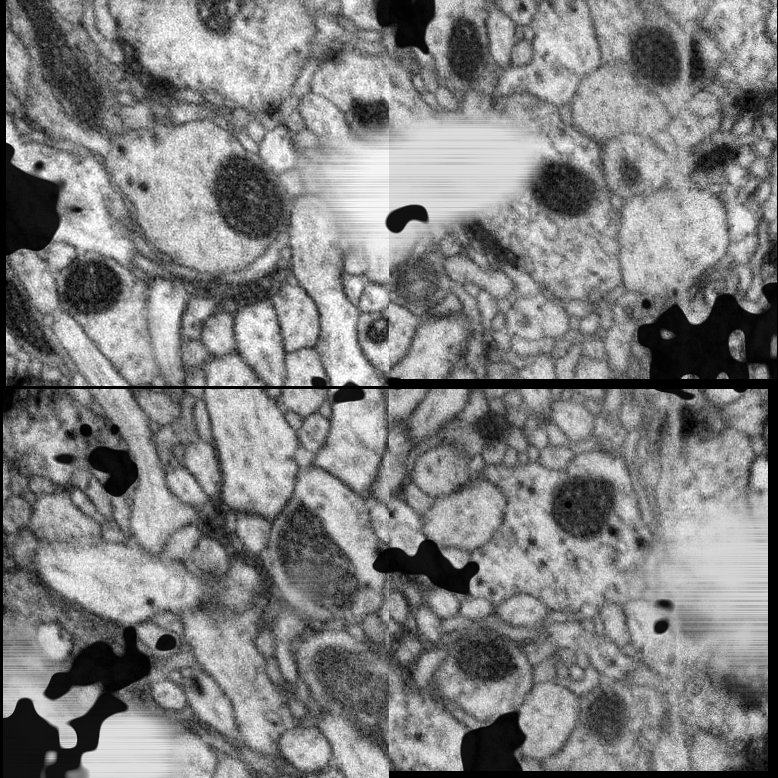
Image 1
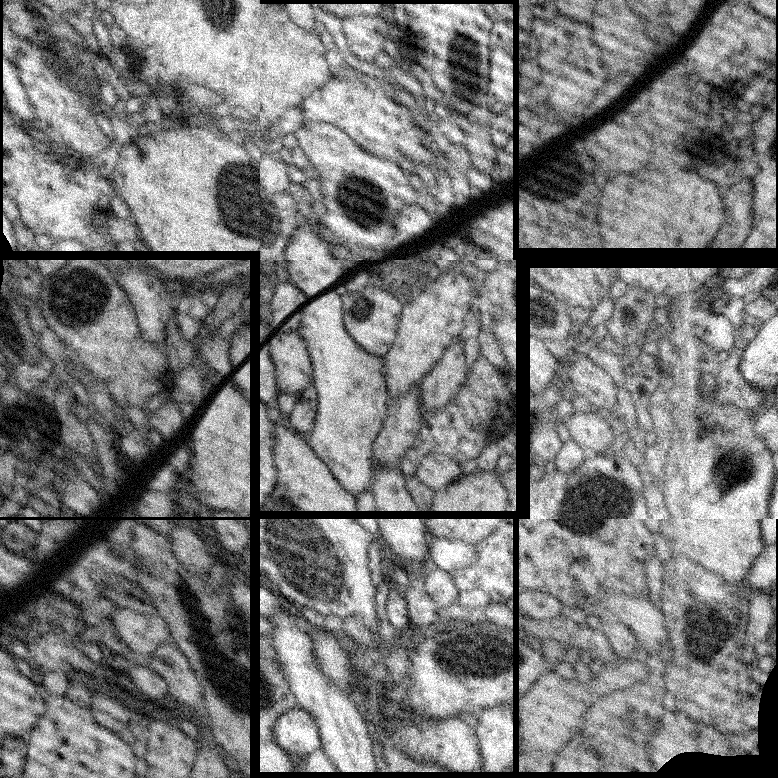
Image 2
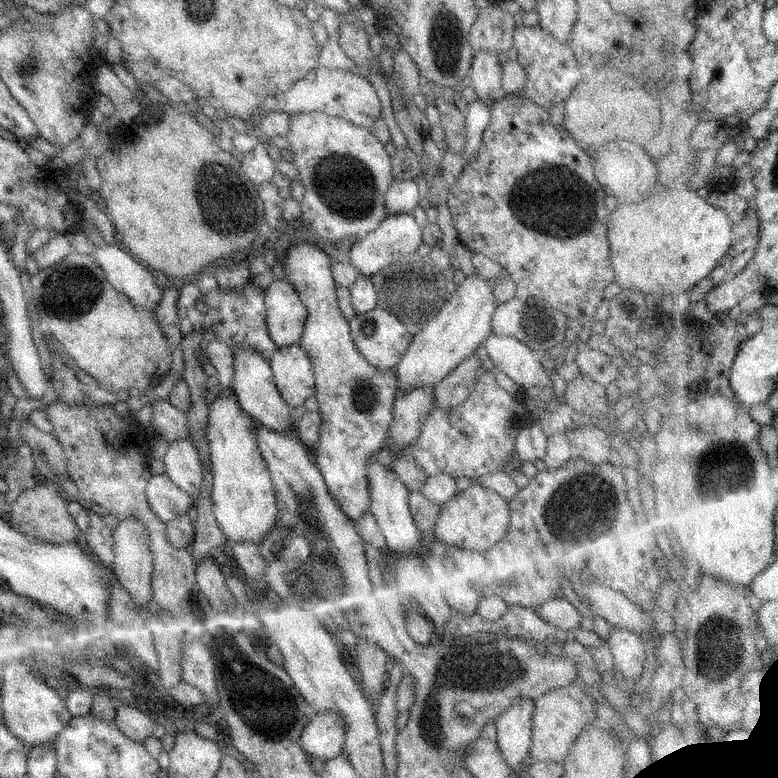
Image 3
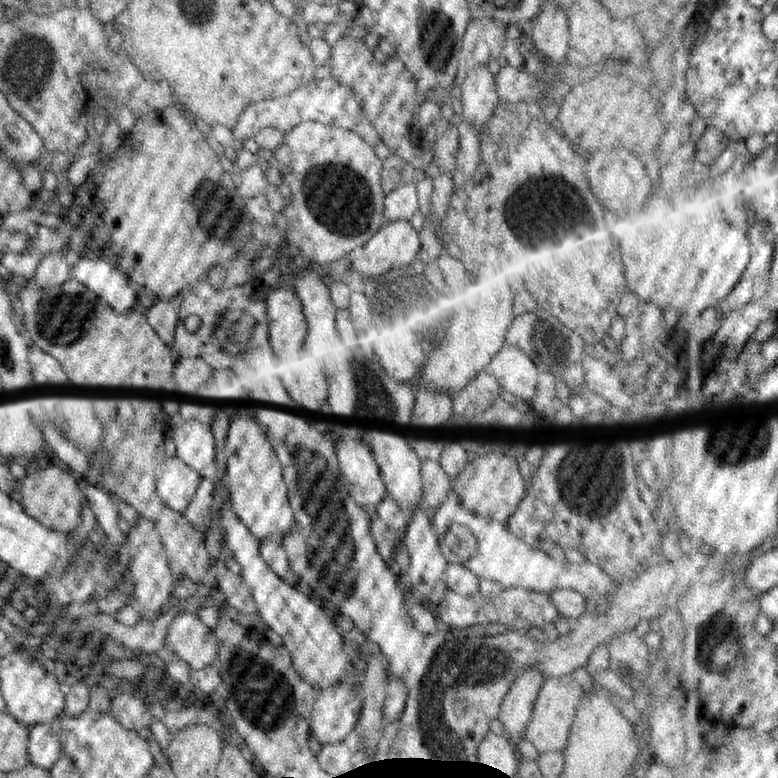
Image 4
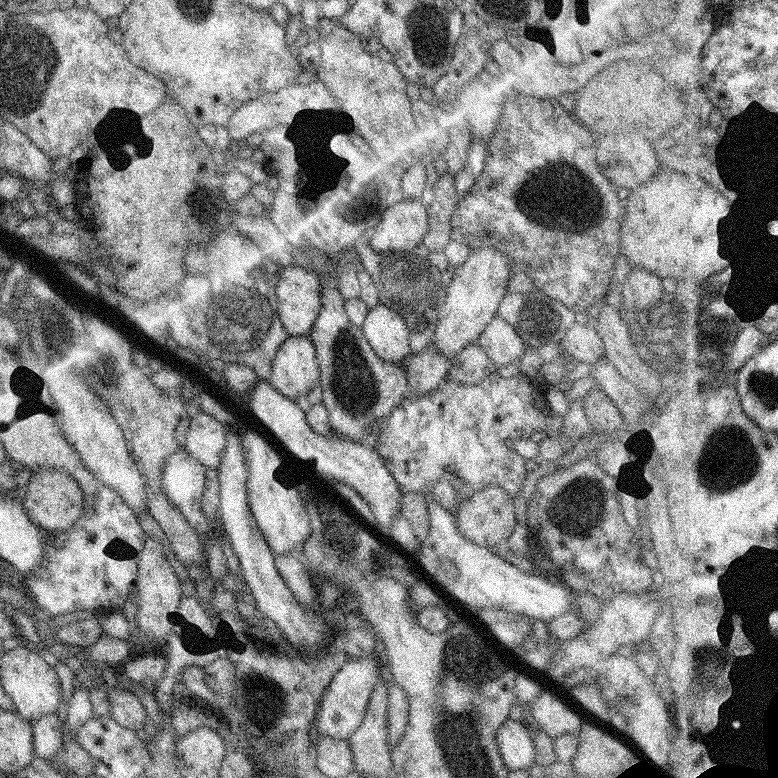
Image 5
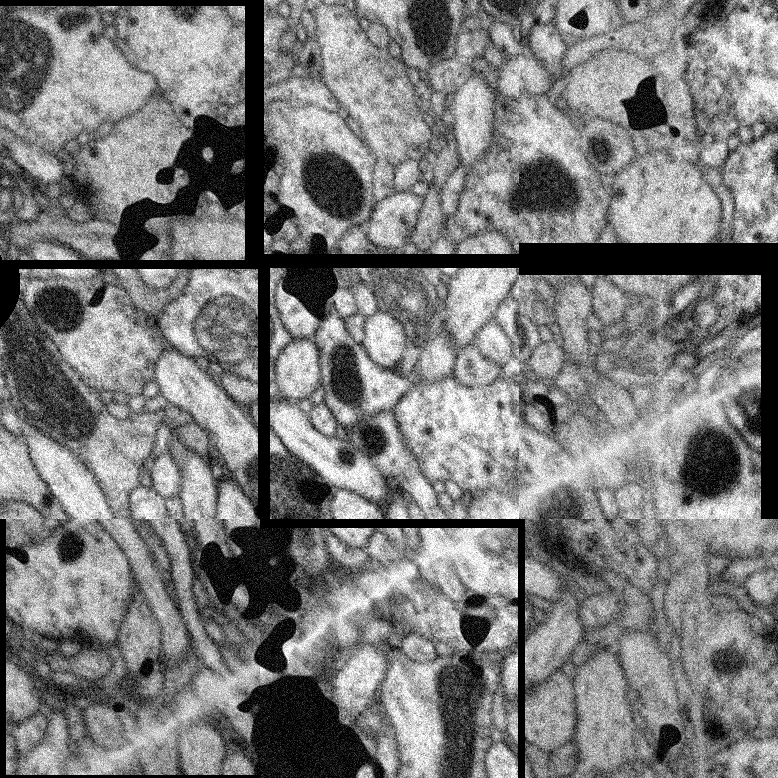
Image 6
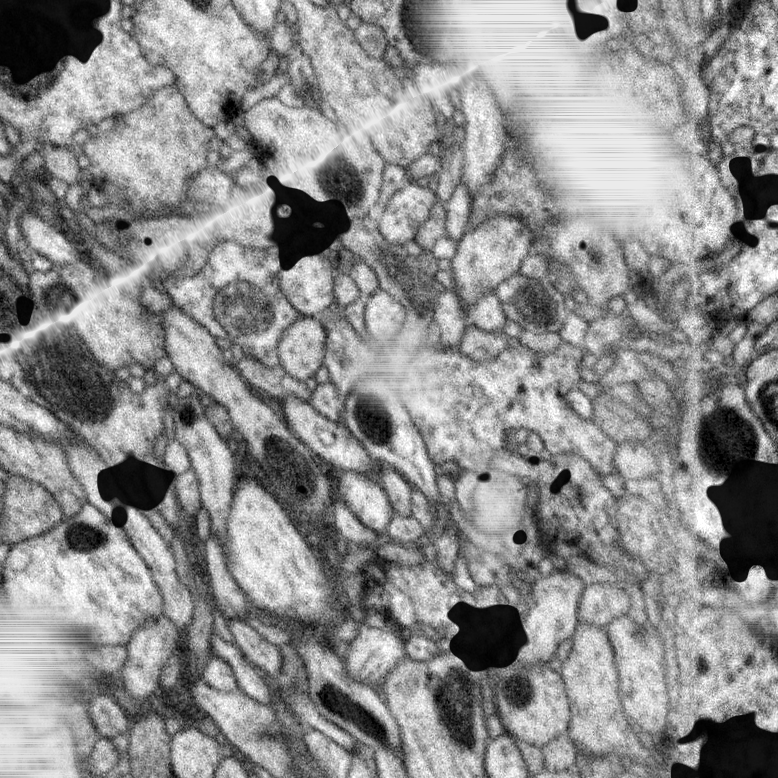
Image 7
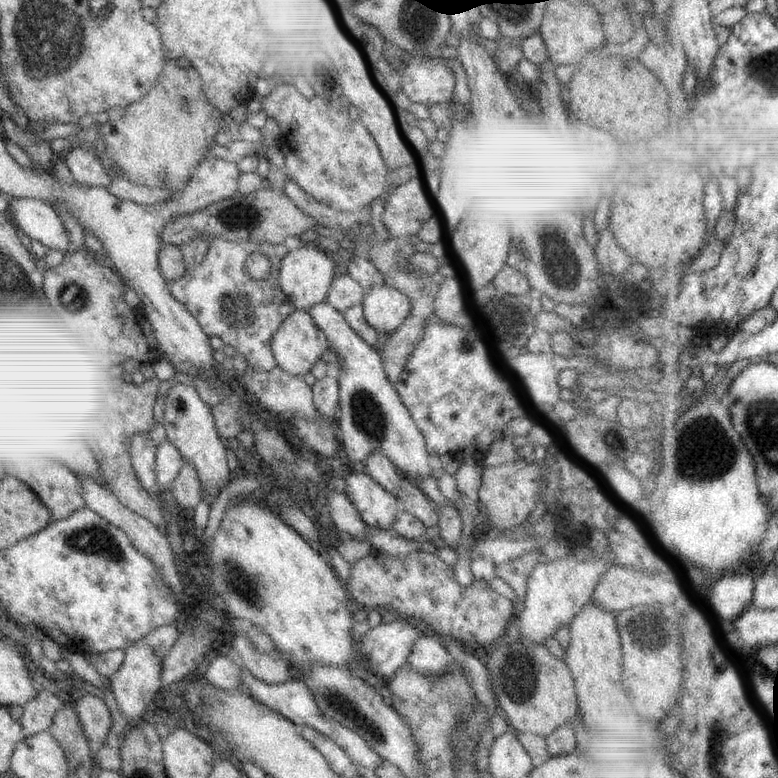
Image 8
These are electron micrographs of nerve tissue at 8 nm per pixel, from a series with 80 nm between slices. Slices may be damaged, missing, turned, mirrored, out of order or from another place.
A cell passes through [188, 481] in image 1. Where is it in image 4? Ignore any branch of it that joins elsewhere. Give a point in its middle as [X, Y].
[177, 484]

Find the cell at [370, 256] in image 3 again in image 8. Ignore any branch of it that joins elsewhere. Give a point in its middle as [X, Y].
[410, 203]

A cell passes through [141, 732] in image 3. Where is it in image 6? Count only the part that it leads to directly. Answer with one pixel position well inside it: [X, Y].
[103, 725]

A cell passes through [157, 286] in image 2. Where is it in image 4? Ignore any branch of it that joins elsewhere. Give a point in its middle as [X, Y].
[103, 278]

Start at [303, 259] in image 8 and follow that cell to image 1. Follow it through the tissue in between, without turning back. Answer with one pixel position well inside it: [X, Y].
[298, 319]

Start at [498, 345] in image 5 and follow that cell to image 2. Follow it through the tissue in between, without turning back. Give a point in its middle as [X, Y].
[536, 367]

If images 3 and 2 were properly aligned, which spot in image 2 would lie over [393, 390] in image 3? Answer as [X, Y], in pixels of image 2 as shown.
[389, 371]

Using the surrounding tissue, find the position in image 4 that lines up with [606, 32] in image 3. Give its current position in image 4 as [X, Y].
[604, 37]

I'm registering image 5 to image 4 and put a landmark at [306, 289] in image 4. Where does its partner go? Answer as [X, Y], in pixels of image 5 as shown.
[318, 274]

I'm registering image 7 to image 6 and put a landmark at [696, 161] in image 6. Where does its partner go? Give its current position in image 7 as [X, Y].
[712, 169]

